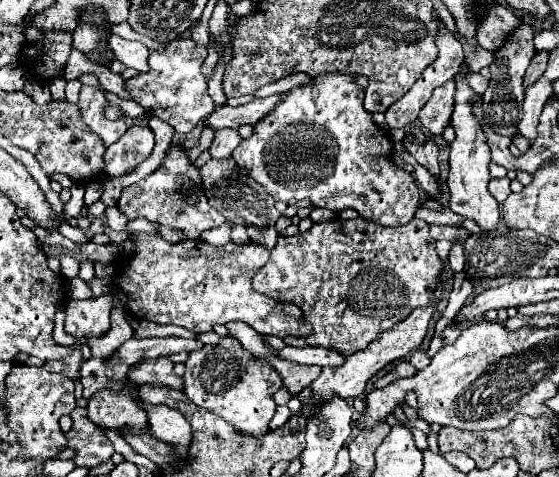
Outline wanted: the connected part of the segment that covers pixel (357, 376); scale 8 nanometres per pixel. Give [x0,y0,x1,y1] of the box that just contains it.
[310,302,436,406]

